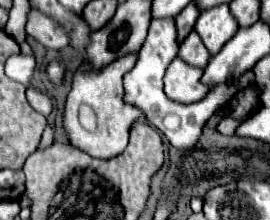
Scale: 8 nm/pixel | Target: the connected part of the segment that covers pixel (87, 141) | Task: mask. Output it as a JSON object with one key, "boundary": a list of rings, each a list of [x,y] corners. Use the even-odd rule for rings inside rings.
{"boundary":[[[136,54],[118,58],[116,62],[108,64],[102,72],[86,72],[86,70],[78,70],[74,74],[72,80],[72,90],[68,92],[66,104],[64,104],[64,118],[62,118],[62,128],[68,136],[68,142],[76,148],[80,148],[82,152],[86,152],[92,158],[114,158],[120,152],[124,152],[126,144],[128,144],[128,130],[132,128],[132,124],[142,116],[142,112],[134,106],[124,104],[124,88],[122,88],[122,76],[134,66],[136,62]],[[84,110],[90,110],[94,114],[94,128],[90,126],[90,122],[84,120]]]}

